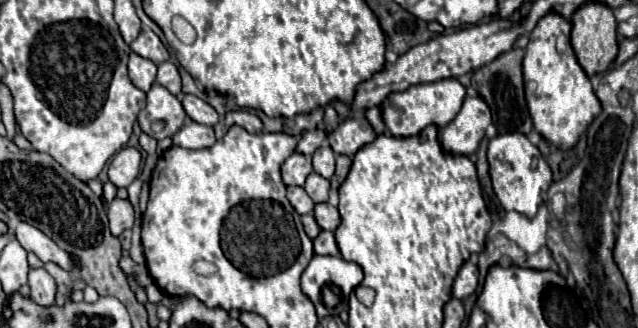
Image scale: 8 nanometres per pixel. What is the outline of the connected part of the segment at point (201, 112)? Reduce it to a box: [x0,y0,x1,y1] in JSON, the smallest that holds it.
[182,94,218,126]

